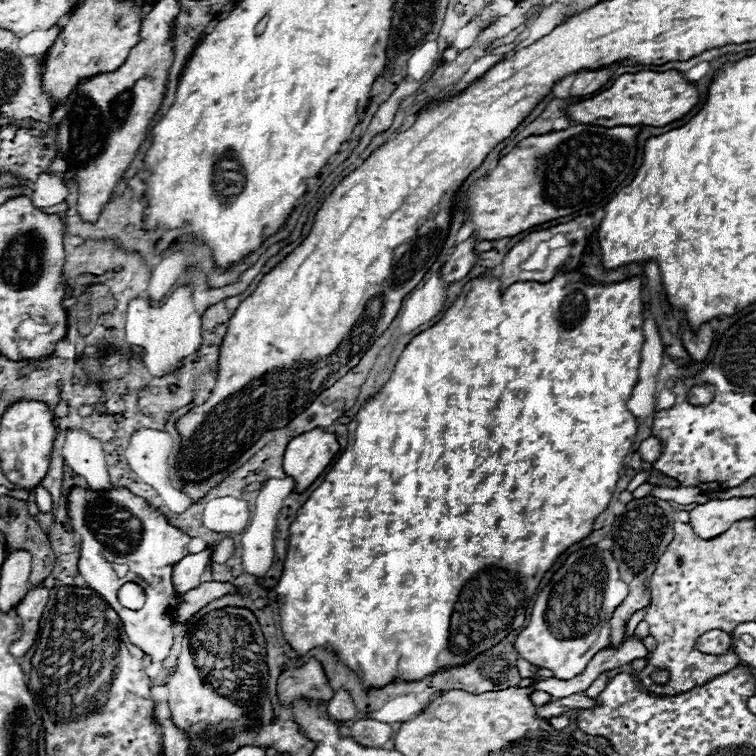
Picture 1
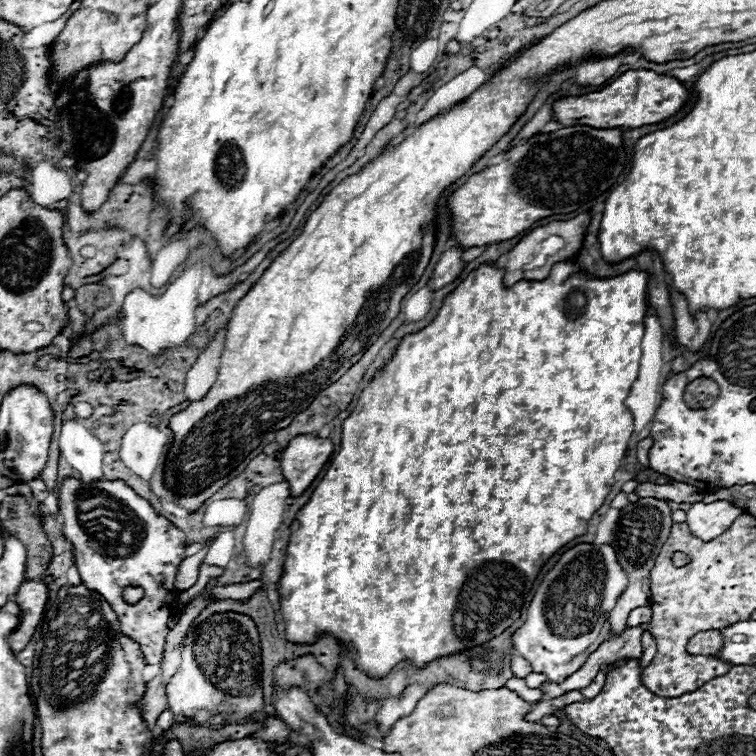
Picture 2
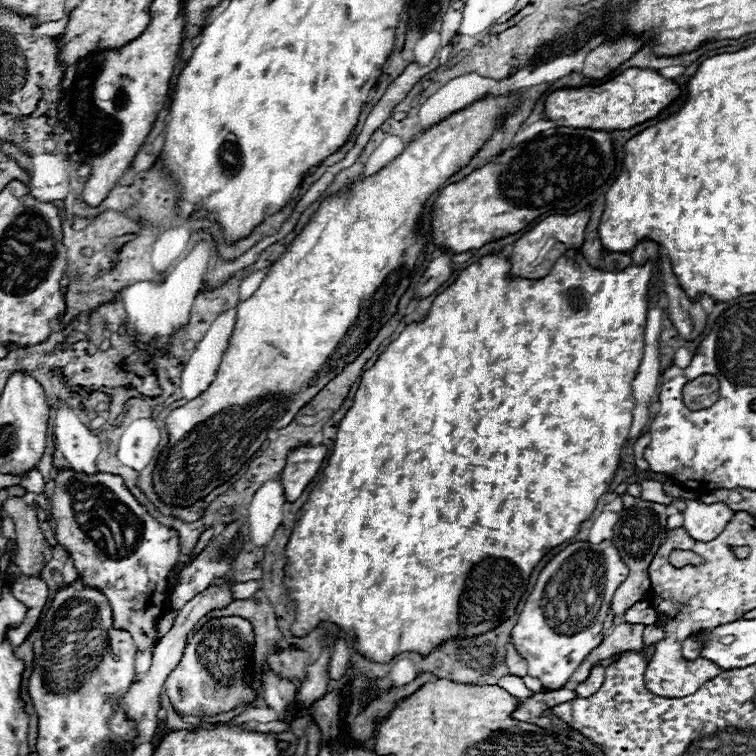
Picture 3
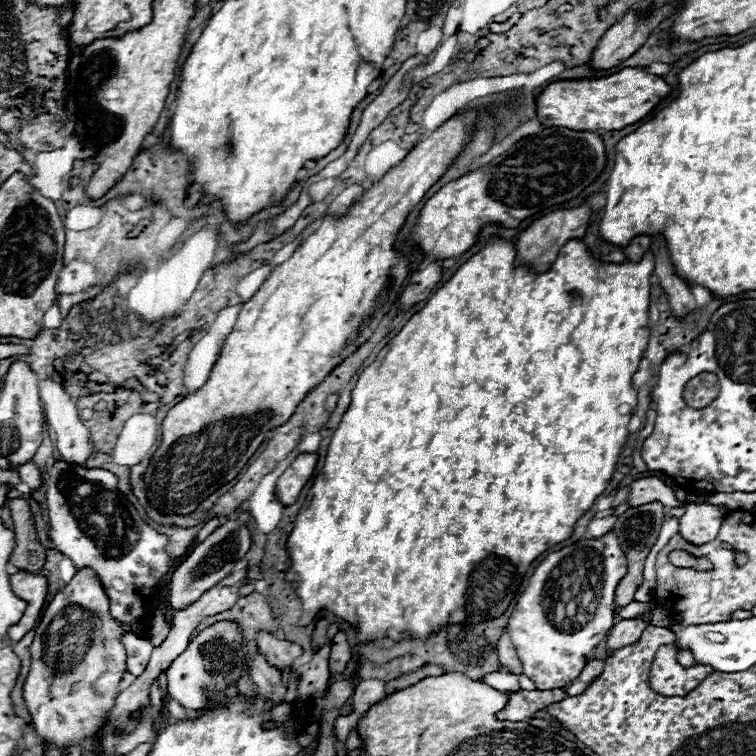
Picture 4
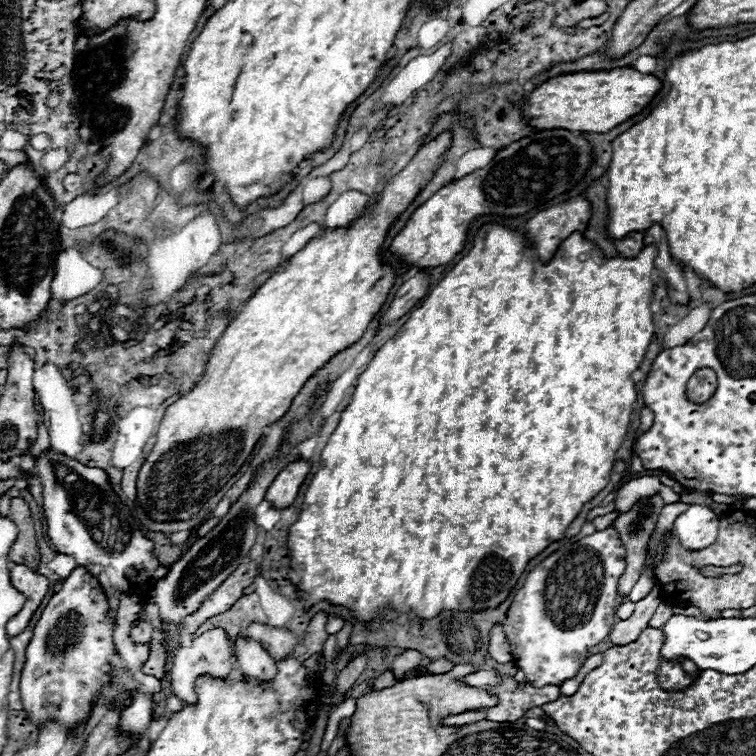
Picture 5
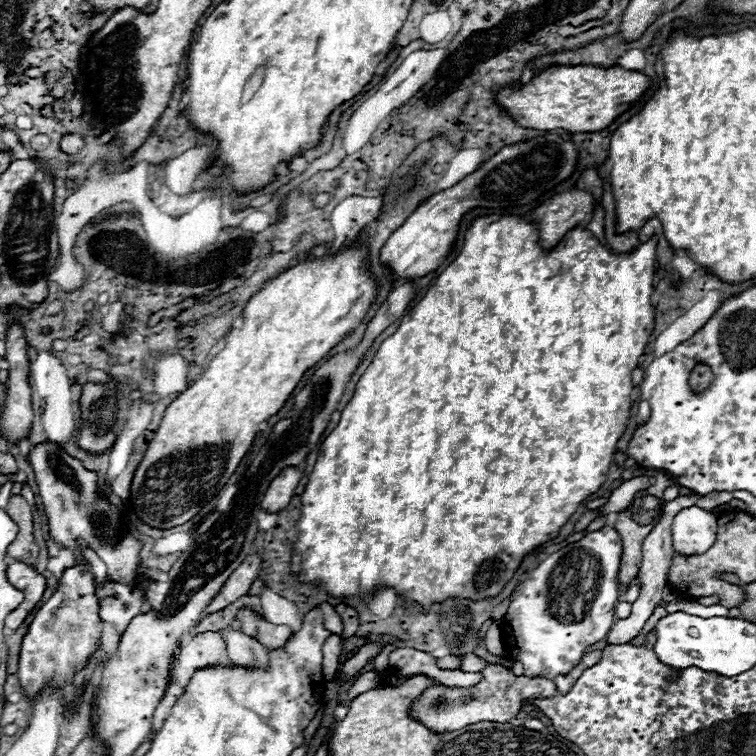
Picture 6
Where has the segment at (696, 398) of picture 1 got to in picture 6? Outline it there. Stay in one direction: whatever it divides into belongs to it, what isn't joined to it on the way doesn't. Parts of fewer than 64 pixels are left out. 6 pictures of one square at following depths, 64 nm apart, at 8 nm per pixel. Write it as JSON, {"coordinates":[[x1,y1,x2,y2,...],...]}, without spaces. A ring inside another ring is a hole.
{"coordinates":[[698,363,696,365,696,378,690,378,690,385,694,390,705,390,710,386,713,378,714,376,710,368,704,364]]}

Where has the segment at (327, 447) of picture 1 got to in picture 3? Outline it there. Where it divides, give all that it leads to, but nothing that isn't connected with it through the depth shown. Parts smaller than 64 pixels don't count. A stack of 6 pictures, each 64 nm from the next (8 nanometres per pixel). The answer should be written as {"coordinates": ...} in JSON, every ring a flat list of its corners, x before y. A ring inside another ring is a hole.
{"coordinates":[[322,444,318,448,300,446,288,454,286,466,280,474,286,502,294,502,302,494,302,490,308,486,308,482,316,476,322,460,326,458,326,452,328,452,328,448]]}

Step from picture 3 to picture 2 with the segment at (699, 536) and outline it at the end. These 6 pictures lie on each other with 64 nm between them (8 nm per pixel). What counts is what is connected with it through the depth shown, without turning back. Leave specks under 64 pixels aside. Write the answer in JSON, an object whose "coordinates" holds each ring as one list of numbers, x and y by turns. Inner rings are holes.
{"coordinates":[[718,500,718,502,710,502,710,504,694,502,690,506,690,510,686,512,686,524,688,524,692,536,708,542,708,540,714,540,716,536,720,536,742,512,744,510,734,508,726,500]]}

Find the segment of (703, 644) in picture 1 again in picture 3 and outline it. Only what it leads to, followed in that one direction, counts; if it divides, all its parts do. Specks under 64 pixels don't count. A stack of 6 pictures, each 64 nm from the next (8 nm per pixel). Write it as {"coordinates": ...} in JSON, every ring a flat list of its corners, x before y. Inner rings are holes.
{"coordinates":[[686,638,682,644,682,656,686,660,696,660,700,654,700,644,694,638]]}

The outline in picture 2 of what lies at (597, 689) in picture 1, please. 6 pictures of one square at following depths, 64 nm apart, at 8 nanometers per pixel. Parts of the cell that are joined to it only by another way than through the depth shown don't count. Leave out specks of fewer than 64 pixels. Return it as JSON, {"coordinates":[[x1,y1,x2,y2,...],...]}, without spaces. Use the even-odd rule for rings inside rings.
{"coordinates":[[599,671,596,675,596,678,586,686,586,688,582,688,580,690,580,694,584,696,584,698,594,698,600,690,602,690,602,686,604,686,606,680,606,673,602,673,602,671]]}

